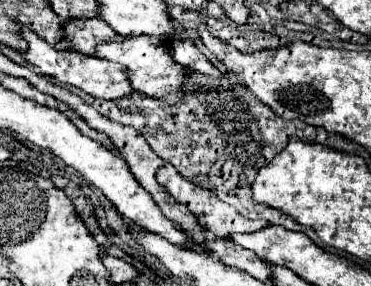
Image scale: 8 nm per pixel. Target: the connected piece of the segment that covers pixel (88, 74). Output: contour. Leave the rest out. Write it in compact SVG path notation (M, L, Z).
M23 25L23 39L29 43L29 49L25 53L21 53L37 71L41 71L43 75L51 77L53 81L61 83L61 85L73 85L77 89L83 89L85 93L99 97L99 99L123 99L133 95L133 87L129 83L129 73L123 65L119 63L111 63L99 57L89 57L77 51L59 51L53 49L45 39L41 39L39 35L35 35L29 27Z

